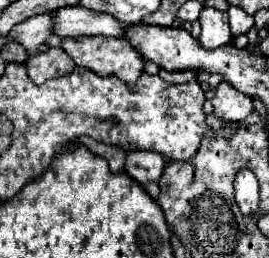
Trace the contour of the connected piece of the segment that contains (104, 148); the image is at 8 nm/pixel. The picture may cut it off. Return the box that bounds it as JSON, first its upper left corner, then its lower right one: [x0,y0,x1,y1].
[76,137,126,173]

